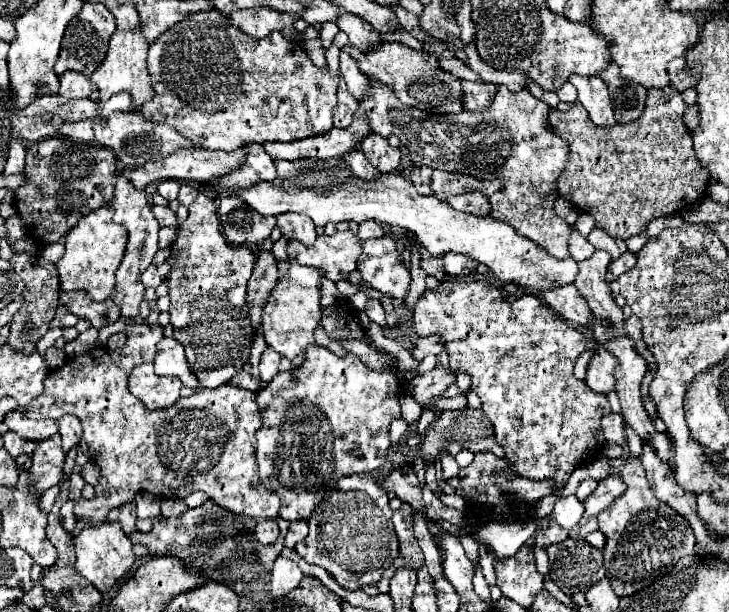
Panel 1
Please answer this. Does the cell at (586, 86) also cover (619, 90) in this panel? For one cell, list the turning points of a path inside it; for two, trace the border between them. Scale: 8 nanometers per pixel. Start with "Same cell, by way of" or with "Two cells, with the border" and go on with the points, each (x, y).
Two cells, with the border (597, 75), (598, 77), (601, 77), (608, 86), (608, 91), (613, 103), (615, 118), (617, 122)

